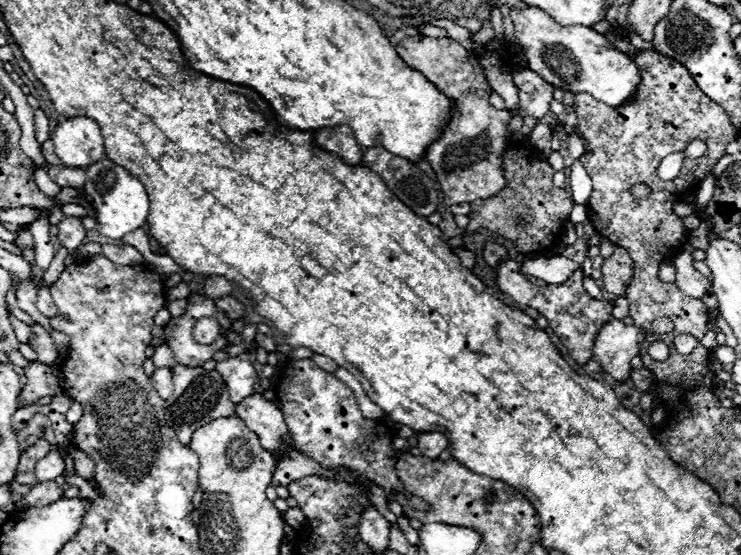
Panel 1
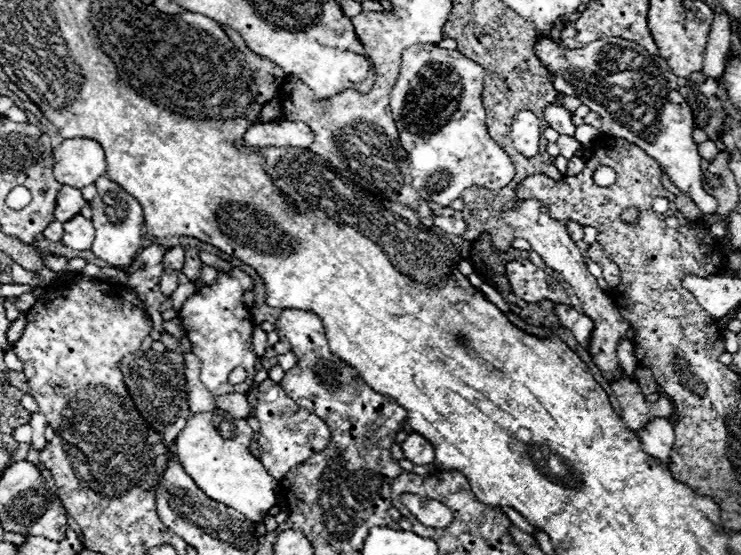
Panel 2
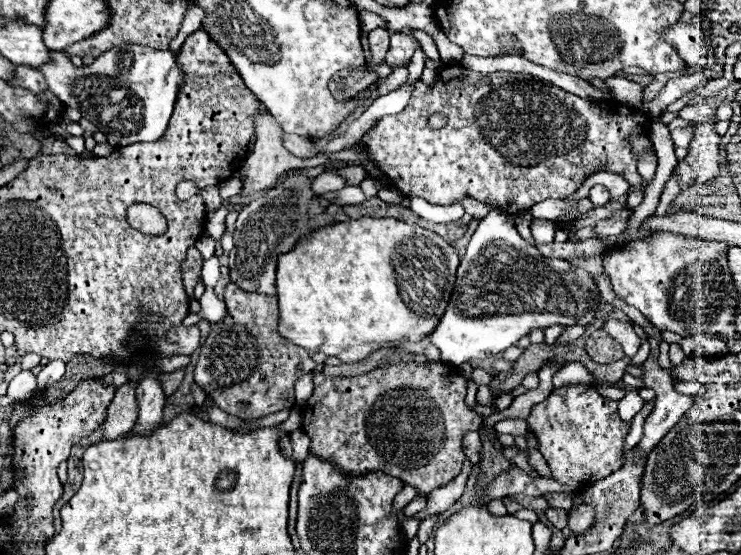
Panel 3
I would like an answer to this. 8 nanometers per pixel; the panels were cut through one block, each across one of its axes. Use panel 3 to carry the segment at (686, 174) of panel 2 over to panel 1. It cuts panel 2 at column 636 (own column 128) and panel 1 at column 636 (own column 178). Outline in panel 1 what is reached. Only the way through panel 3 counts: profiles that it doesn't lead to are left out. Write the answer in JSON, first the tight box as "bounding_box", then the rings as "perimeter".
{"bounding_box":[510,6,640,106],"perimeter":[[[526,6],[522,10],[512,8],[510,10],[510,20],[514,24],[516,30],[516,38],[518,44],[528,52],[528,68],[538,72],[546,82],[550,82],[556,88],[564,88],[568,92],[588,92],[592,94],[596,100],[608,104],[608,106],[622,106],[638,88],[640,84],[640,72],[636,68],[636,64],[632,62],[632,58],[624,52],[618,52],[616,48],[612,48],[606,38],[602,34],[598,34],[592,28],[586,26],[560,26],[554,22],[554,18],[550,18],[544,10],[536,8],[536,6]]]}

